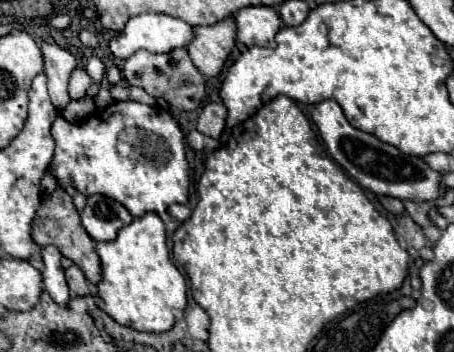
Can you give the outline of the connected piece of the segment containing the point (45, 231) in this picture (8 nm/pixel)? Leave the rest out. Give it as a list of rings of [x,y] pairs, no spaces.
[[[56,188],[48,198],[42,200],[40,208],[36,210],[36,218],[32,222],[32,240],[38,246],[48,246],[48,244],[56,244],[56,248],[60,250],[62,256],[74,260],[76,266],[82,268],[82,272],[86,274],[86,278],[90,282],[98,282],[100,276],[100,260],[98,254],[94,250],[94,240],[88,236],[88,232],[84,230],[82,222],[80,222],[80,214],[72,202],[72,198],[66,194],[64,188]]]

